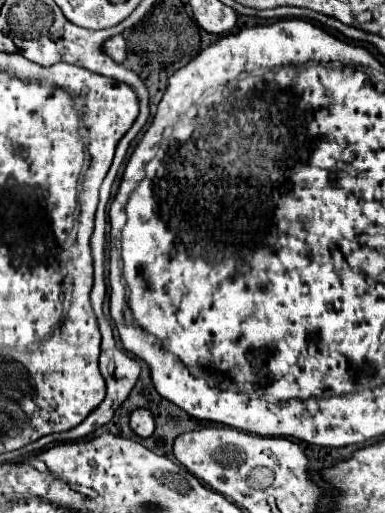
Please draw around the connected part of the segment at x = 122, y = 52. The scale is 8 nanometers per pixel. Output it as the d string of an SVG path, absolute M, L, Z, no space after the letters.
M116 35L116 37L108 39L108 41L104 43L104 51L106 51L116 63L122 63L122 61L126 59L126 41L124 41L124 37Z

